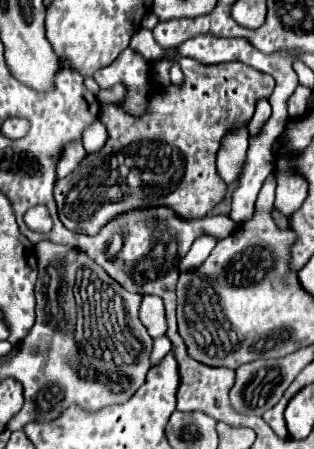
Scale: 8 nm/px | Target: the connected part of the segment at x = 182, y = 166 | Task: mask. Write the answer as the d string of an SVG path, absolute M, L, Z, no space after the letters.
M182 56L178 64L184 72L184 82L170 84L154 94L144 114L132 116L126 112L126 108L122 108L122 104L104 104L100 108L100 122L108 128L108 142L100 152L88 154L74 172L58 180L54 186L58 216L68 230L96 236L116 216L154 206L170 208L184 220L204 218L224 198L226 184L216 172L220 138L228 128L240 126L252 118L256 100L270 98L274 92L274 78L242 62L204 66Z

